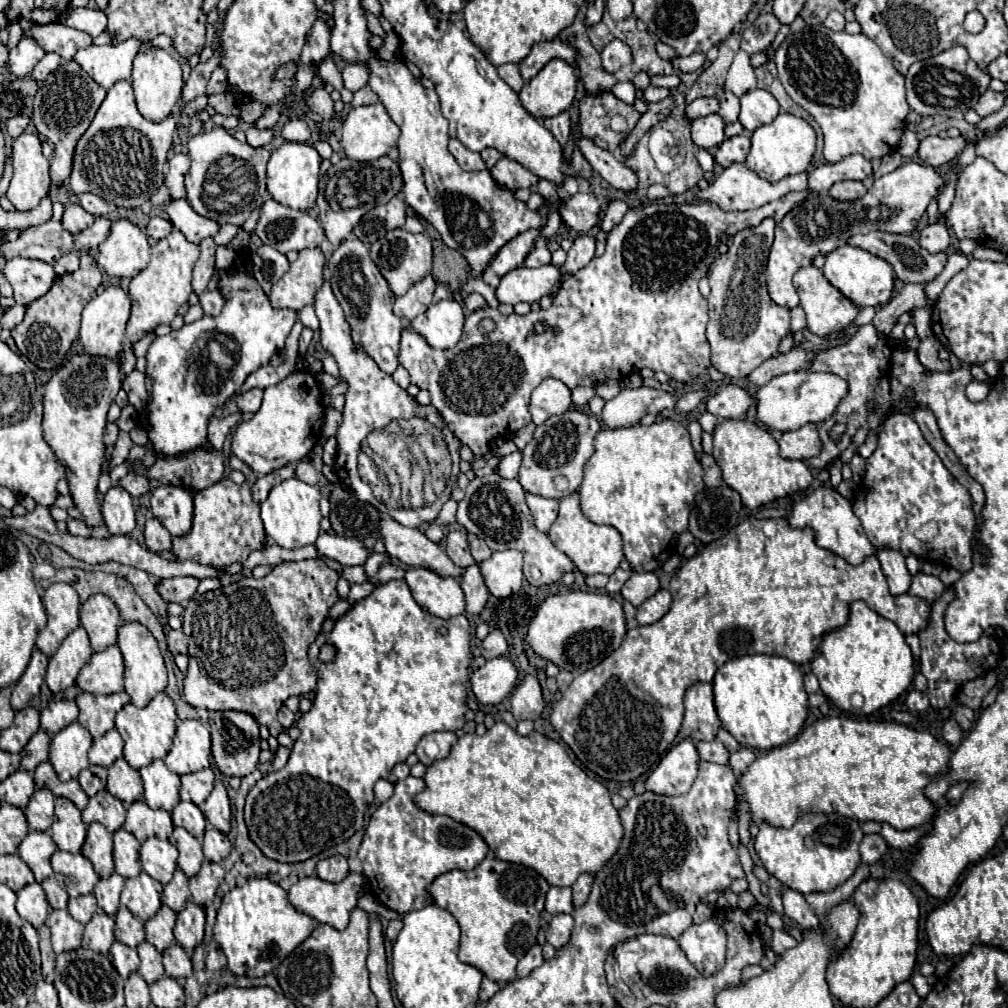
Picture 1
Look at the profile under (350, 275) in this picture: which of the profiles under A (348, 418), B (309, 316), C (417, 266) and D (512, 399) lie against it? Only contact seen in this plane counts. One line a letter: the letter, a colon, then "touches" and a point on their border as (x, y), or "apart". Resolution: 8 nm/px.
A: touches (350, 330)
B: apart
C: touches (380, 272)
D: touches (399, 343)

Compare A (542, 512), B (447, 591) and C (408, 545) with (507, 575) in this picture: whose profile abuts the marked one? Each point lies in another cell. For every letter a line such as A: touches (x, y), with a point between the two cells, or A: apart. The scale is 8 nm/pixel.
A: apart
B: apart
C: apart

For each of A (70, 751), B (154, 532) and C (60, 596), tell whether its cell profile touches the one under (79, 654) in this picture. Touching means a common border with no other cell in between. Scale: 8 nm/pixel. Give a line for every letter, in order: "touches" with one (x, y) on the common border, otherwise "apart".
A: apart
B: apart
C: touches (63, 639)

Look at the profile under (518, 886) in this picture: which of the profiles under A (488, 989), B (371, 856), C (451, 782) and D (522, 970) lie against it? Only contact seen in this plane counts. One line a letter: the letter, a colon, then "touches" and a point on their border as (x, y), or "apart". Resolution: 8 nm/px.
A: touches (493, 980)
B: touches (447, 872)
C: touches (524, 865)
D: touches (518, 960)

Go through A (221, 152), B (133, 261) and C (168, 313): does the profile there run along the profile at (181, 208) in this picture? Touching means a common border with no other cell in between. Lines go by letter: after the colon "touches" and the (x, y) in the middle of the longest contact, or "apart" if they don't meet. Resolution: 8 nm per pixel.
A: touches (200, 214)
B: apart
C: touches (185, 237)

